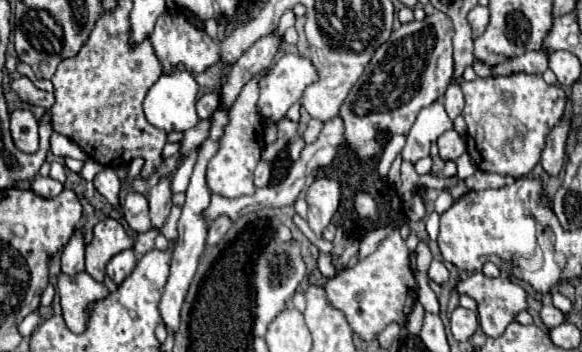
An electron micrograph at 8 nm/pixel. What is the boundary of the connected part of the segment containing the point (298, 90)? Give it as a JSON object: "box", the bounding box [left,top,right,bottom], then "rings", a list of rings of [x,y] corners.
{"box":[259,54,319,122],"rings":[[[283,54],[271,72],[261,80],[259,112],[265,122],[277,122],[285,112],[301,100],[305,88],[319,80],[315,64],[301,54]]]}

